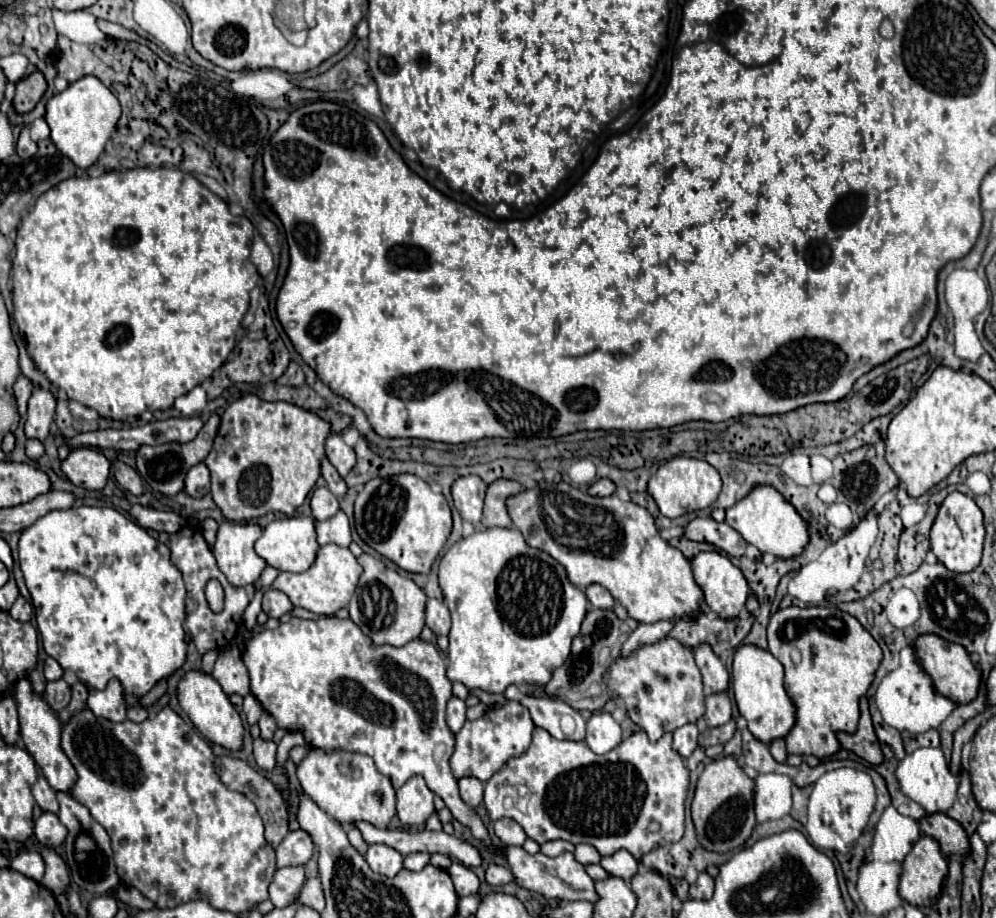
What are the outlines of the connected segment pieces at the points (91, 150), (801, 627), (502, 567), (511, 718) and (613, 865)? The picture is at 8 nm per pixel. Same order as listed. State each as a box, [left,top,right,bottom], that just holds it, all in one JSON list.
[[46,75,120,169],[768,607,882,761],[438,527,586,693],[450,701,534,783],[600,851,638,881]]

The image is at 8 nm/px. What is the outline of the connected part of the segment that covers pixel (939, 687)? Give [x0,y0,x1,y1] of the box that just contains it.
[914,635,980,703]

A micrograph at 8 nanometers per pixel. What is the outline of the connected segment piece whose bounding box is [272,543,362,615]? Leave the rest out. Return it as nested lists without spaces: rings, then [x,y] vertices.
[[[330,543],[330,545],[320,547],[314,565],[308,571],[280,573],[276,577],[276,581],[272,583],[272,589],[286,593],[294,607],[302,607],[302,609],[308,609],[318,615],[330,615],[330,613],[336,613],[338,609],[348,605],[350,597],[356,591],[356,583],[358,583],[360,573],[362,573],[362,567],[356,561],[356,557],[350,553],[350,549]]]

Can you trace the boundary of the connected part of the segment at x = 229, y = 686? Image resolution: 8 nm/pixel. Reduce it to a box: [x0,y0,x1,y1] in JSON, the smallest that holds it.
[212,645,250,695]

